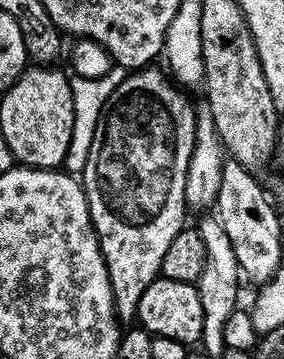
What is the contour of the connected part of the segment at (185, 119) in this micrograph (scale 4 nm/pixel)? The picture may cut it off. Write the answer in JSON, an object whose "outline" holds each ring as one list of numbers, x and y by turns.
{"outline":[[142,68,126,73,124,80,111,92,91,140,91,152,79,181,85,187,85,199,93,228,101,240,103,260,113,289,113,305,118,319,136,319,137,305,147,288,159,277,163,255,171,240,186,225,184,188,187,187,188,165,195,148,195,106,171,81,164,69]]}

